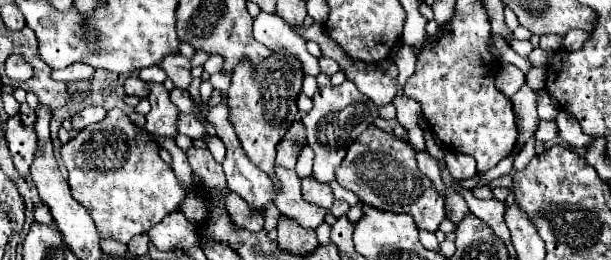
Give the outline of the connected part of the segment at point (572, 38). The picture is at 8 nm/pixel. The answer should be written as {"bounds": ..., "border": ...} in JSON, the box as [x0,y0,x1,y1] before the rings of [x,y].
{"bounds":[560,29,588,51],"border":[[[574,29],[574,31],[570,31],[570,33],[564,35],[564,41],[562,41],[560,49],[562,51],[580,51],[586,39],[588,39],[588,33]]]}

